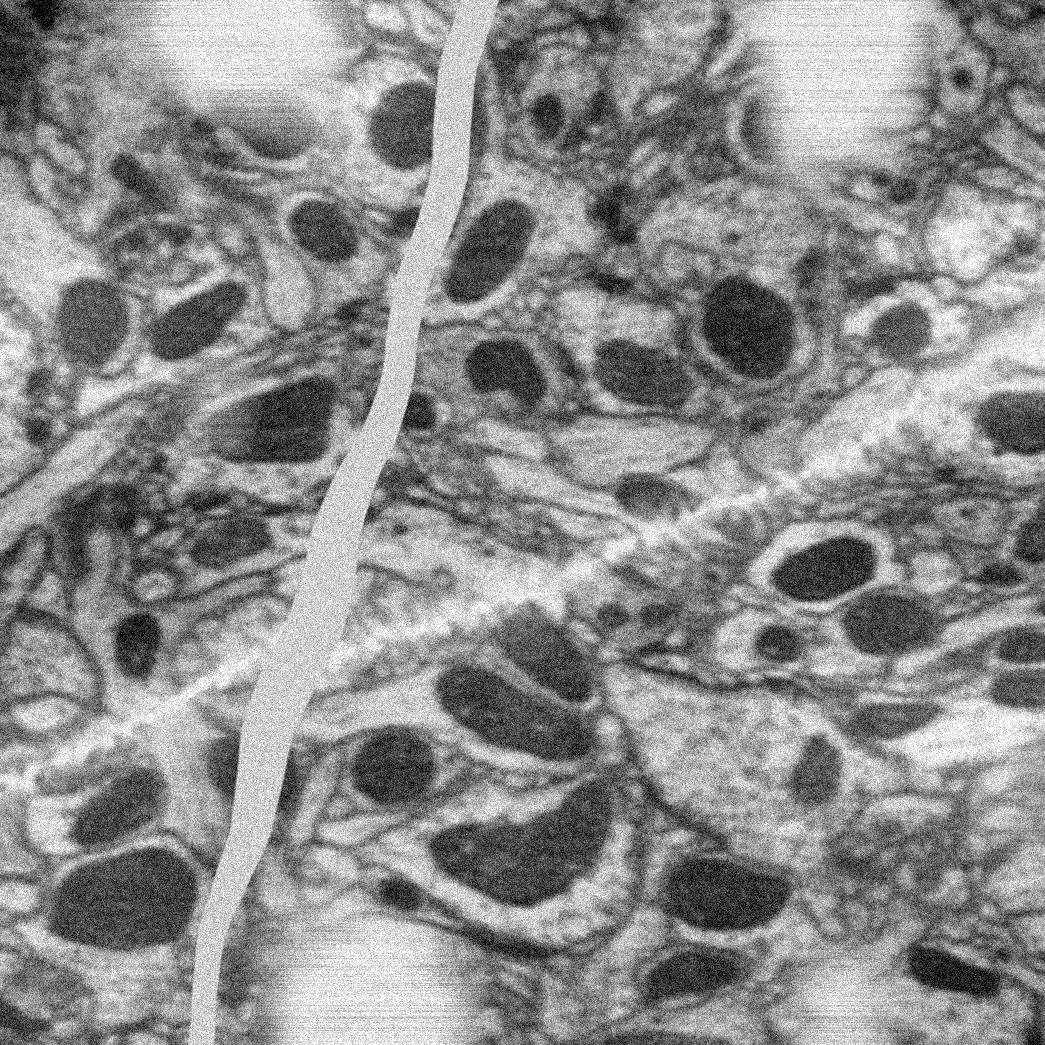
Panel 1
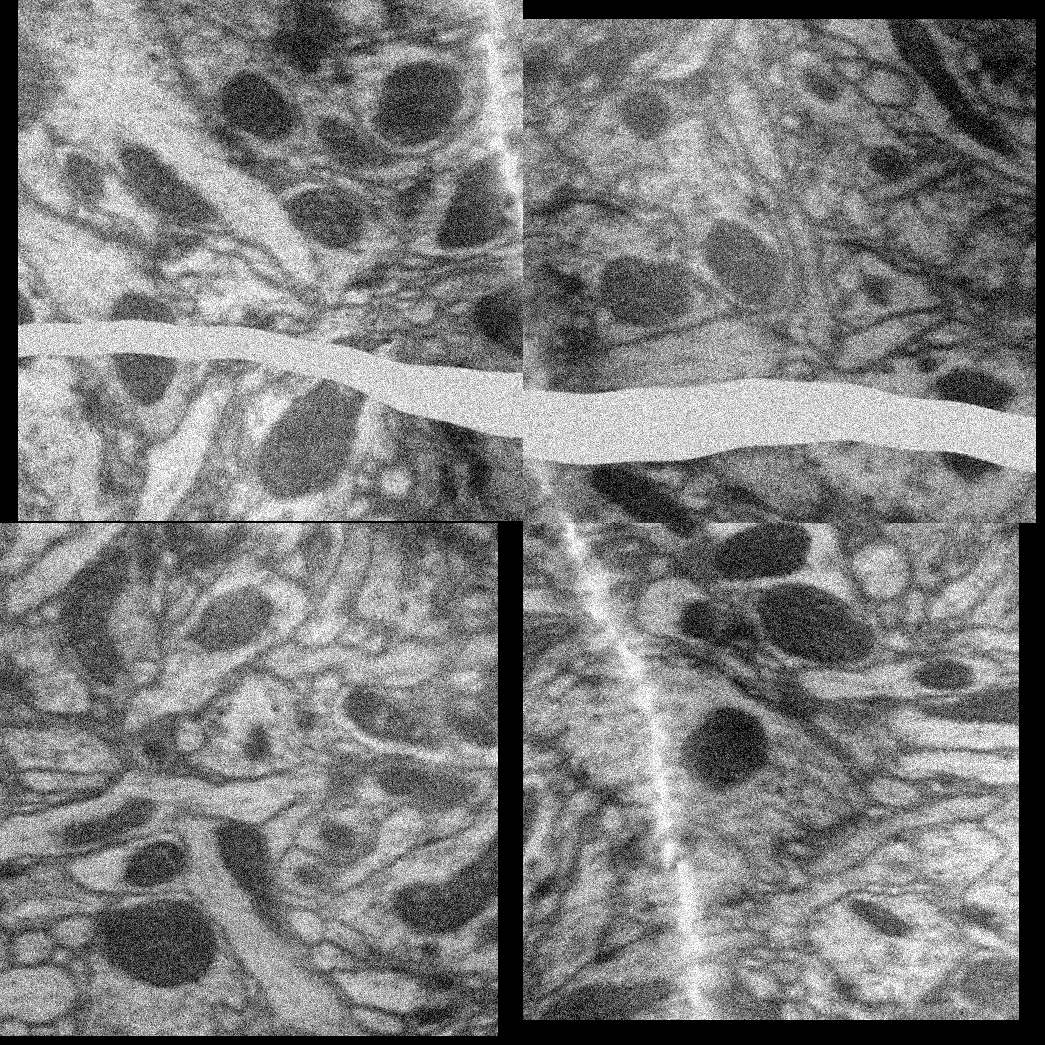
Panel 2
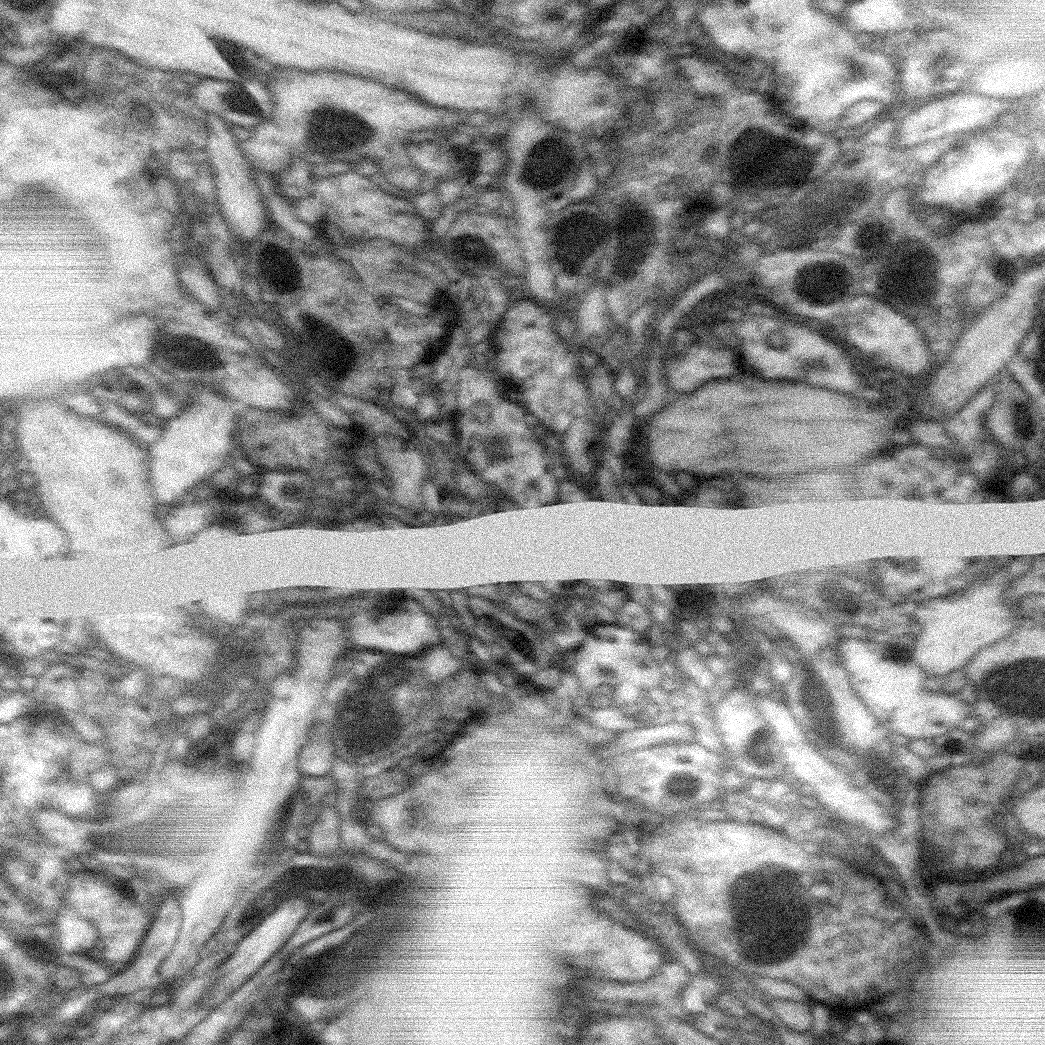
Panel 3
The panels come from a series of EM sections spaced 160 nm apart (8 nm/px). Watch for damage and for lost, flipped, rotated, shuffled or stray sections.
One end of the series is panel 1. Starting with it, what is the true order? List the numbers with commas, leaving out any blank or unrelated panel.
1, 2, 3

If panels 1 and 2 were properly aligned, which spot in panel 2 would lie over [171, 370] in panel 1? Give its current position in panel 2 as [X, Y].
[216, 390]

